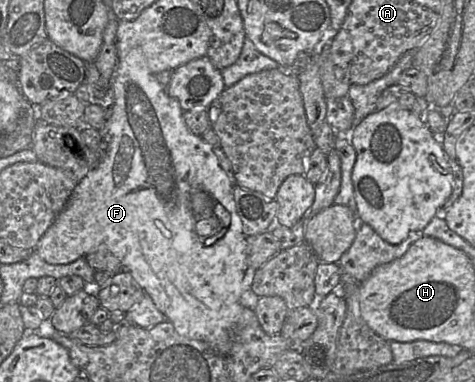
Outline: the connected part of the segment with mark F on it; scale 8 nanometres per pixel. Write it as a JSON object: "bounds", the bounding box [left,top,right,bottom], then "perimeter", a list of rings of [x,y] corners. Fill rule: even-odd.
{"bounds":[35,49,256,355],"perimeter":[[[132,49],[124,58],[118,59],[109,87],[109,103],[110,107],[112,107],[109,152],[105,158],[99,160],[95,168],[79,181],[63,210],[36,244],[35,251],[49,264],[68,264],[98,250],[110,251],[120,260],[123,268],[131,274],[144,293],[152,298],[156,308],[165,315],[166,319],[173,324],[175,330],[180,335],[189,339],[204,341],[218,354],[227,355],[231,349],[231,330],[239,320],[243,309],[241,297],[250,288],[253,274],[256,270],[250,266],[248,261],[247,240],[243,233],[242,221],[237,213],[233,195],[235,183],[230,181],[228,175],[220,166],[219,160],[213,152],[213,146],[205,142],[202,137],[190,132],[183,119],[184,111],[179,102],[170,97],[166,89],[158,82],[156,75],[149,70],[140,49]],[[200,191],[205,192],[210,197],[210,203],[203,210],[203,215],[201,216],[206,217],[211,213],[217,213],[218,216],[218,213],[220,213],[218,221],[222,221],[221,227],[226,227],[227,229],[224,236],[210,246],[206,246],[205,239],[199,237],[196,233],[196,223],[199,220],[196,218],[191,199],[194,193]]]}

